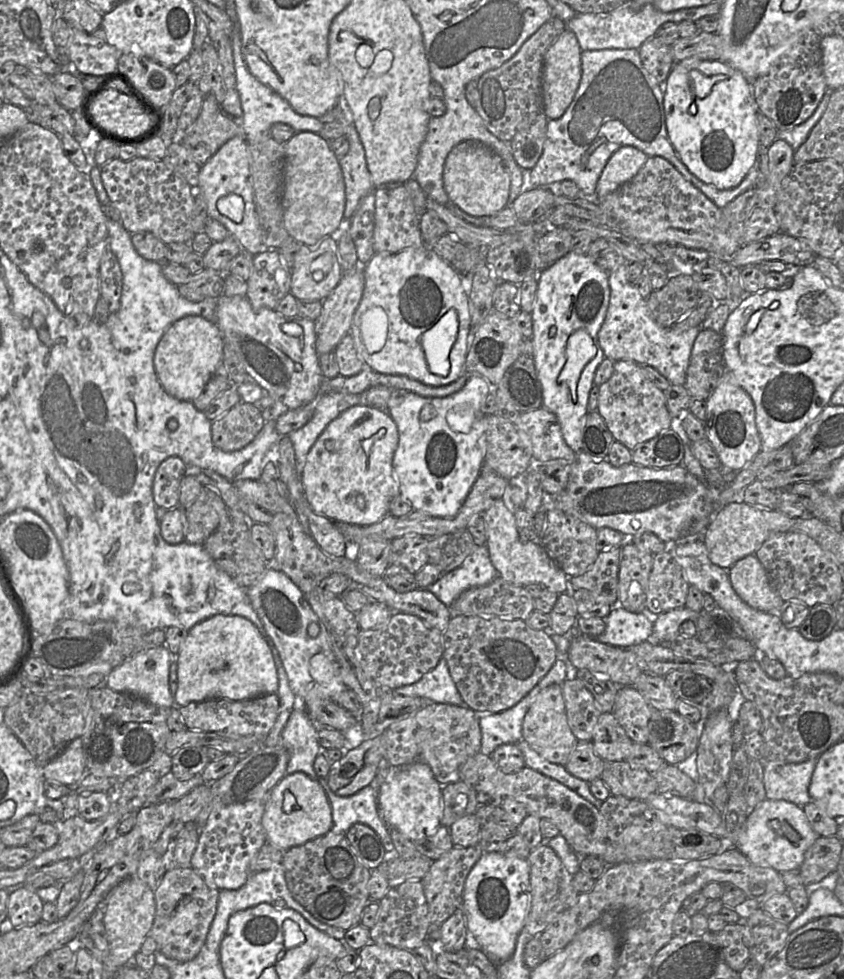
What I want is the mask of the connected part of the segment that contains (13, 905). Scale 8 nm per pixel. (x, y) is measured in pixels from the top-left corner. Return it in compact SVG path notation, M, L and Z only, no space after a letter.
M21 885L9 894L7 917L14 928L30 926L41 921L44 902L35 891Z

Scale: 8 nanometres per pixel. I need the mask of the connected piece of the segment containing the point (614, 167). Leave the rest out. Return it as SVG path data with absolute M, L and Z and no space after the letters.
M635 147L619 148L613 153L601 173L596 185L595 196L600 199L632 180L647 159L648 156Z

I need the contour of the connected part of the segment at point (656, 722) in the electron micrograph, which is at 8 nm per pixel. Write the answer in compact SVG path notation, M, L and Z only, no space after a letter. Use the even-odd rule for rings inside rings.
M654 710L649 722L648 744L670 765L696 755L700 729L674 711Z

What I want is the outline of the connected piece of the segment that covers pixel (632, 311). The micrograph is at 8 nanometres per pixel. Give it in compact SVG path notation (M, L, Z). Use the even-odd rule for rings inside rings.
M627 262L609 272L610 300L605 319L598 332L598 340L607 359L624 360L655 368L673 385L684 385L694 341L701 329L721 333L731 313L726 304L708 312L701 326L676 332L672 327L659 326L651 317L647 298L643 298L634 284L627 279Z

